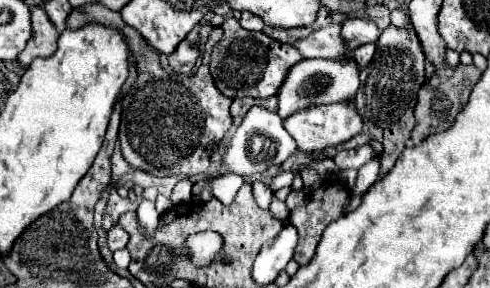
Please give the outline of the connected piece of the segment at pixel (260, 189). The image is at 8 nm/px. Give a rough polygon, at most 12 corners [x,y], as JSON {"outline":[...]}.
{"outline":[[253,182],[253,194],[261,208],[269,208],[273,192],[269,184]]}

